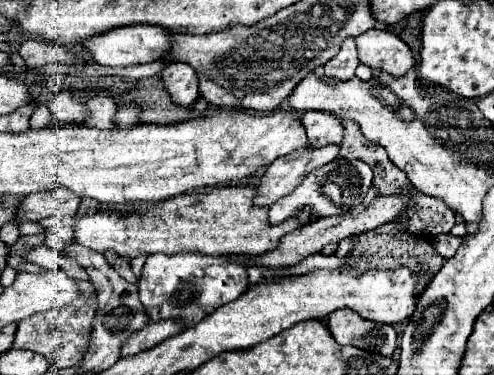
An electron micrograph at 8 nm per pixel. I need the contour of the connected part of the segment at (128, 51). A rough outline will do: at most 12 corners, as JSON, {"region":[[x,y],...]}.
{"region":[[155,24],[113,28],[83,40],[103,66],[159,60],[169,36]]}

